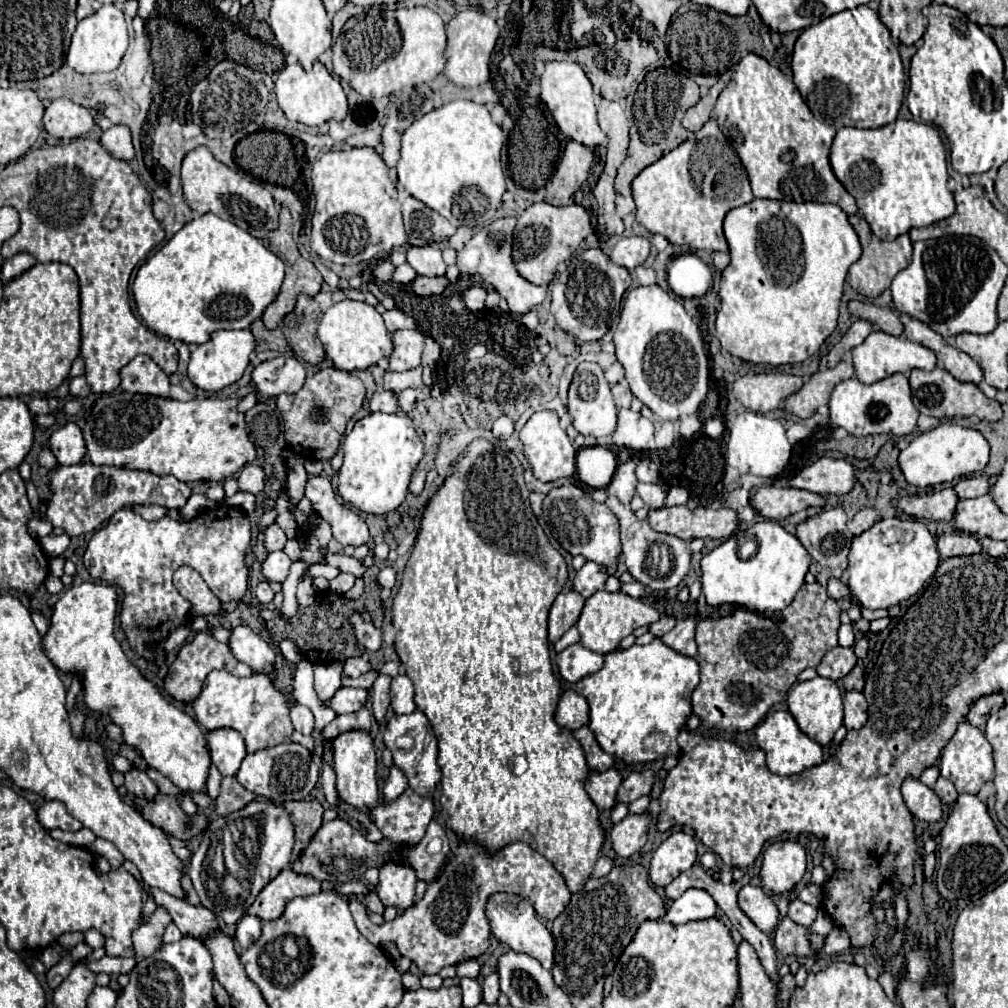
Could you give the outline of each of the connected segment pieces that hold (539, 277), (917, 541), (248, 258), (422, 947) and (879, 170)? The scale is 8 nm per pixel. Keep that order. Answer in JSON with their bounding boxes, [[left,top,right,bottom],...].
[[512,202,592,286],[848,518,940,608],[132,212,284,344],[348,842,570,974],[830,118,956,240]]

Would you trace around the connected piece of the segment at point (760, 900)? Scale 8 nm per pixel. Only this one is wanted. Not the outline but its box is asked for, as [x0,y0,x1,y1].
[738,884,778,934]

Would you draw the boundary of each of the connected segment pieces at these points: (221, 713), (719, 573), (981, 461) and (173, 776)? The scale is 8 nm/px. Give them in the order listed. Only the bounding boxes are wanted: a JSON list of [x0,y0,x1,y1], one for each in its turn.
[[192,670,294,754],[702,520,810,616],[900,424,990,486],[42,582,210,790]]

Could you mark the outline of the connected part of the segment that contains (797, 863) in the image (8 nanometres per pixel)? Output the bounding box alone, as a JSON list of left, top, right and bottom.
[760,842,806,894]

